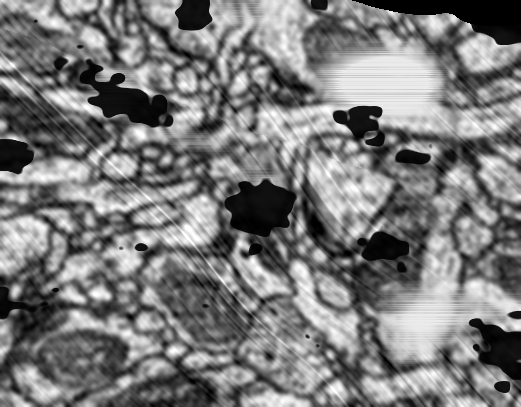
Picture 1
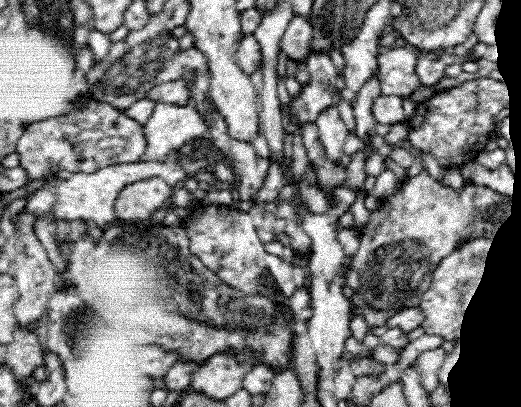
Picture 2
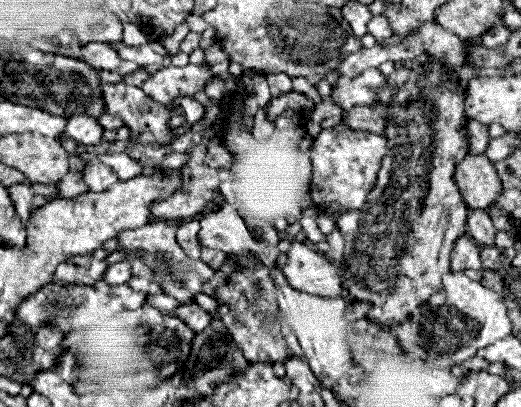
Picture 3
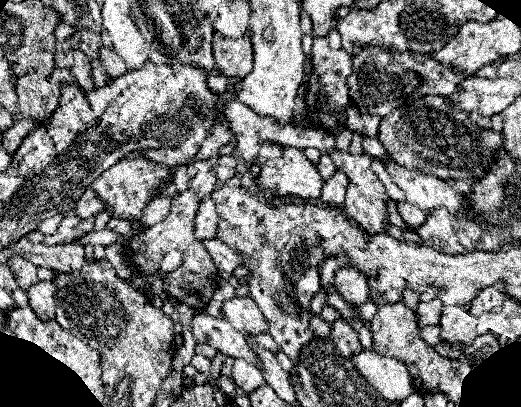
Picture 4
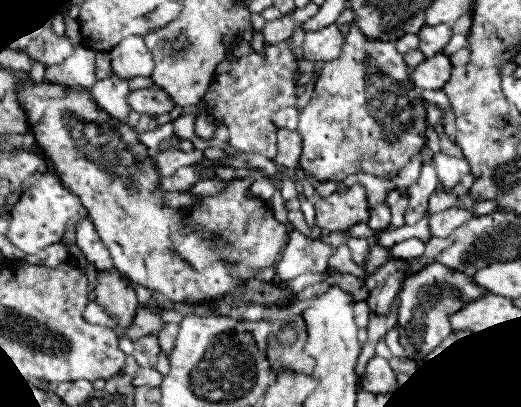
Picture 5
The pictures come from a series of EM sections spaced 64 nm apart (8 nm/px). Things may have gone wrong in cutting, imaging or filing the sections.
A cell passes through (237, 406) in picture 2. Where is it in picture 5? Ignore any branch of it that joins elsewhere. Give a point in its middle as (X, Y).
(53, 255)

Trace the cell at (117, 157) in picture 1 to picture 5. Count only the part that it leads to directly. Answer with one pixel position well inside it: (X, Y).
(433, 39)

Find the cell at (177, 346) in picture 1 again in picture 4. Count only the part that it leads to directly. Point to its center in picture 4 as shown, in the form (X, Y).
(371, 146)

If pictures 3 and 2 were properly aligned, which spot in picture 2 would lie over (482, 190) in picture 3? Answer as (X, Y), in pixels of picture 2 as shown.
(200, 385)

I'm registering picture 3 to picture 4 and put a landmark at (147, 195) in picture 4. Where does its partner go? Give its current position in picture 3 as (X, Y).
(328, 165)

